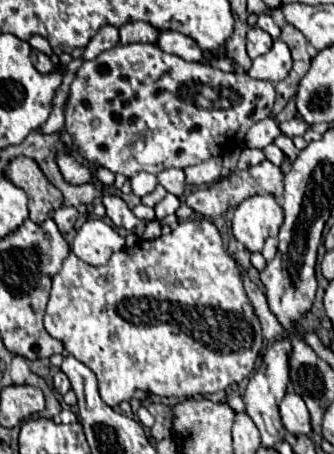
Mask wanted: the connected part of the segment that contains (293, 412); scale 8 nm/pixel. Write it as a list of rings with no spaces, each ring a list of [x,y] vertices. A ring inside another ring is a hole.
[[[288,392],[284,396],[284,400],[280,404],[280,414],[282,414],[282,422],[284,422],[284,426],[290,434],[308,436],[312,432],[308,408],[306,408],[304,400],[298,394]]]

